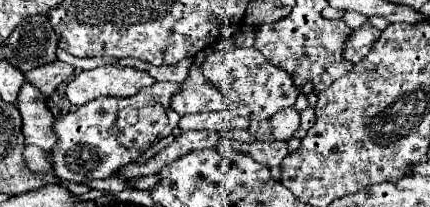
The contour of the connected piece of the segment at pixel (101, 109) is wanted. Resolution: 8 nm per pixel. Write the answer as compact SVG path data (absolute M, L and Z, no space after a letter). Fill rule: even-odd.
M155 83L151 87L145 87L141 89L137 95L133 97L127 97L127 99L119 99L119 97L99 97L99 99L93 99L89 103L85 103L83 107L79 107L75 113L67 113L65 117L59 117L55 119L53 123L53 131L57 135L57 143L53 145L53 153L51 153L51 167L53 167L53 173L61 179L61 181L73 181L73 183L81 183L85 179L105 179L105 177L111 177L119 167L135 161L143 149L127 149L123 147L117 139L115 139L115 133L113 133L113 127L115 127L115 121L117 121L117 115L121 109L125 107L131 107L131 105L137 105L139 101L153 101L153 103L159 103L165 113L167 113L167 131L173 129L173 125L177 123L171 123L175 121L177 113L173 113L169 109L169 99L173 97L173 93L179 91L181 85L177 83Z

